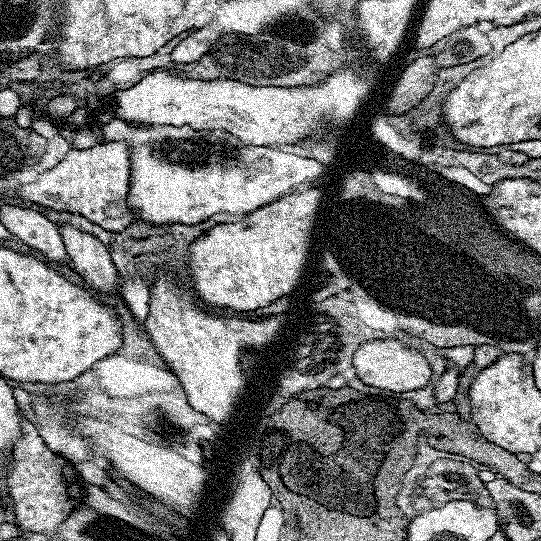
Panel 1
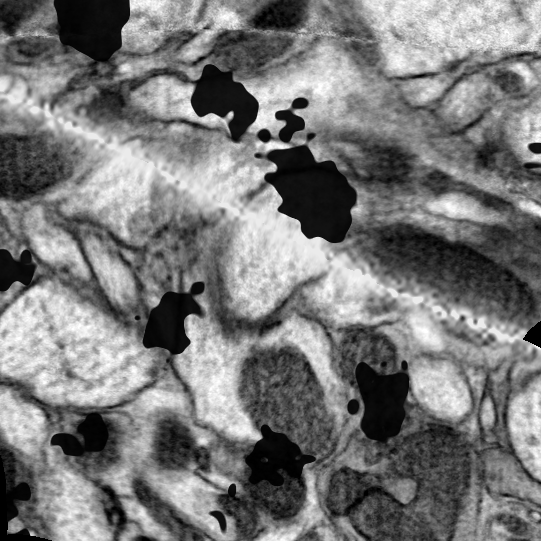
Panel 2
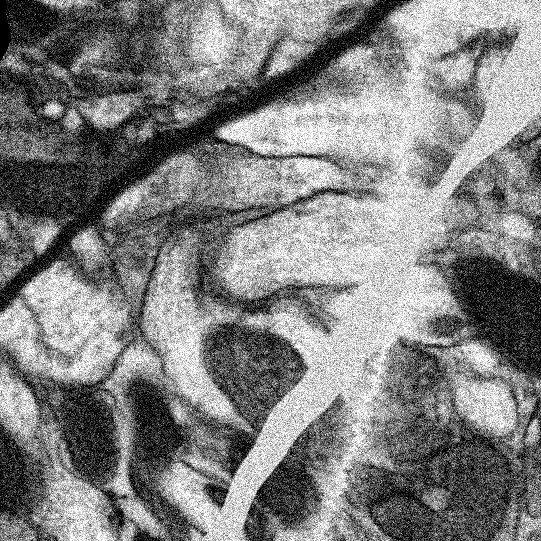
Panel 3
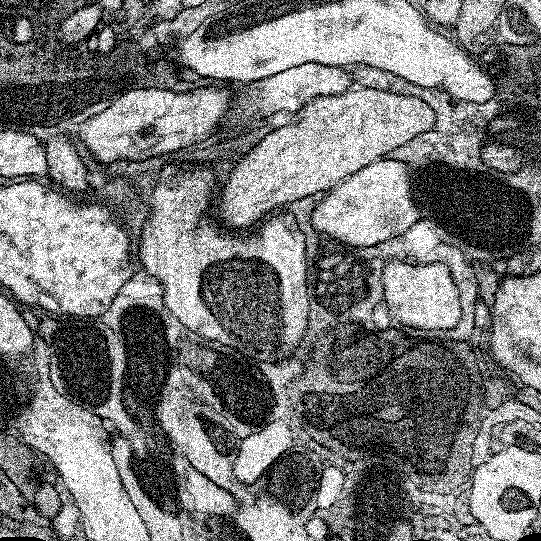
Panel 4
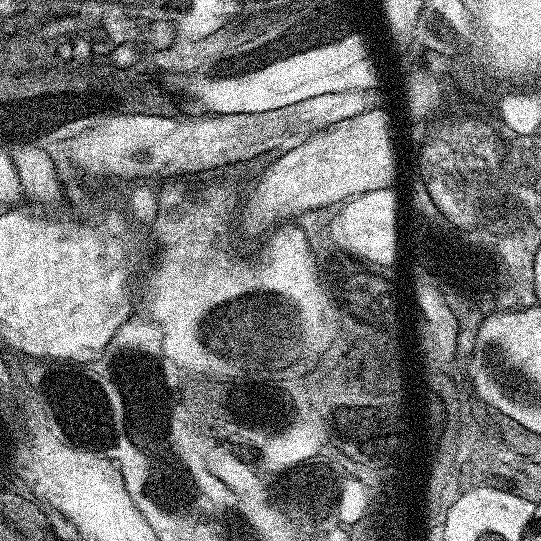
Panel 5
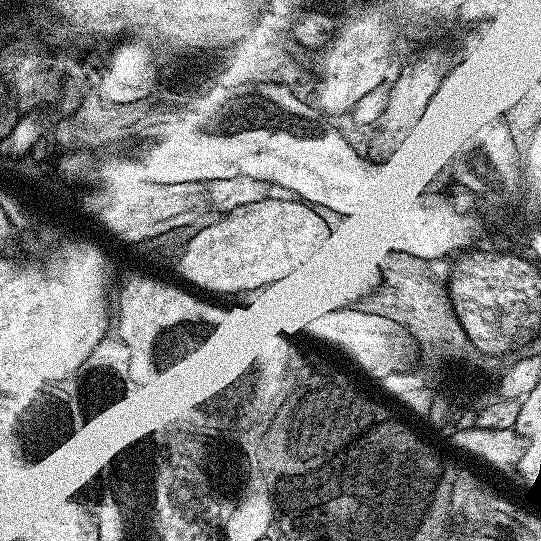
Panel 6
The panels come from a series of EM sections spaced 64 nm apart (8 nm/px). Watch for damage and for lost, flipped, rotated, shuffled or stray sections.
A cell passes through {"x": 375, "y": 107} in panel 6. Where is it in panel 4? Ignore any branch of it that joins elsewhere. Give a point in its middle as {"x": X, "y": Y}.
{"x": 442, "y": 11}

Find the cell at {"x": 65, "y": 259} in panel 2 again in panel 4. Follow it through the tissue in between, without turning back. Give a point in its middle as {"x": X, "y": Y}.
{"x": 17, "y": 156}

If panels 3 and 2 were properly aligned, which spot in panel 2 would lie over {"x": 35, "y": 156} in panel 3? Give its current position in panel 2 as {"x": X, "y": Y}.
{"x": 9, "y": 130}

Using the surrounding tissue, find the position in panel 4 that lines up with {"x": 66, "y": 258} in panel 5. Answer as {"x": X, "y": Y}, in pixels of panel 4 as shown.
{"x": 79, "y": 220}

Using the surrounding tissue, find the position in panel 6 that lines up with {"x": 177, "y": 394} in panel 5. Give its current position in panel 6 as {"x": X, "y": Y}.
{"x": 165, "y": 453}

